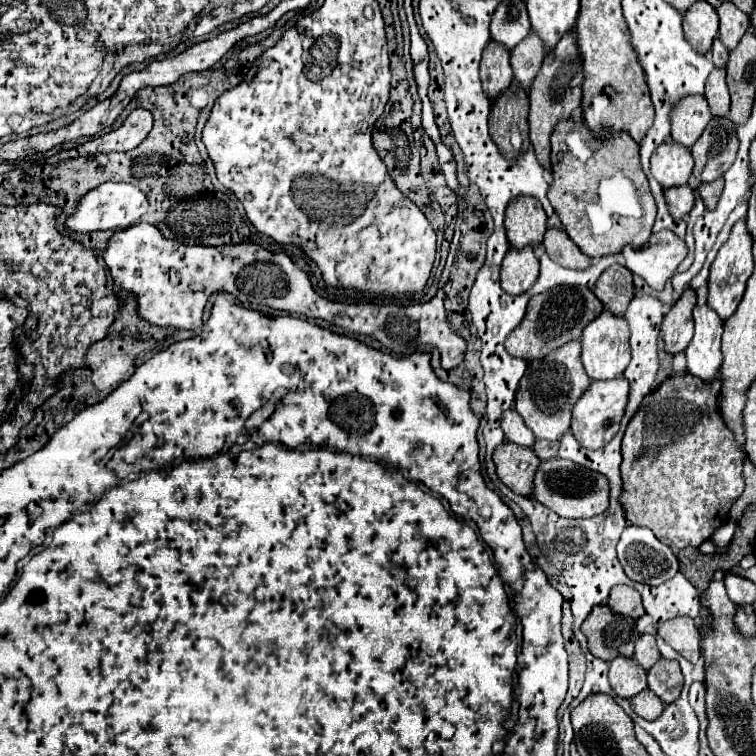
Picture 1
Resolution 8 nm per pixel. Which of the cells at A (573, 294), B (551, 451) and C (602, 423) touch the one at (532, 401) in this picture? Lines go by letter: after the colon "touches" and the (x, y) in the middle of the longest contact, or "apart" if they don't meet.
A: touches (553, 350)
B: touches (547, 440)
C: touches (575, 404)

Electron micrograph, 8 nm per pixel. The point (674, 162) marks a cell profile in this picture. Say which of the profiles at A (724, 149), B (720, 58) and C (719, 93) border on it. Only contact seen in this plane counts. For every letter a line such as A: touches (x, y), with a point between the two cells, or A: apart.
A: touches (692, 159)
B: apart
C: apart

